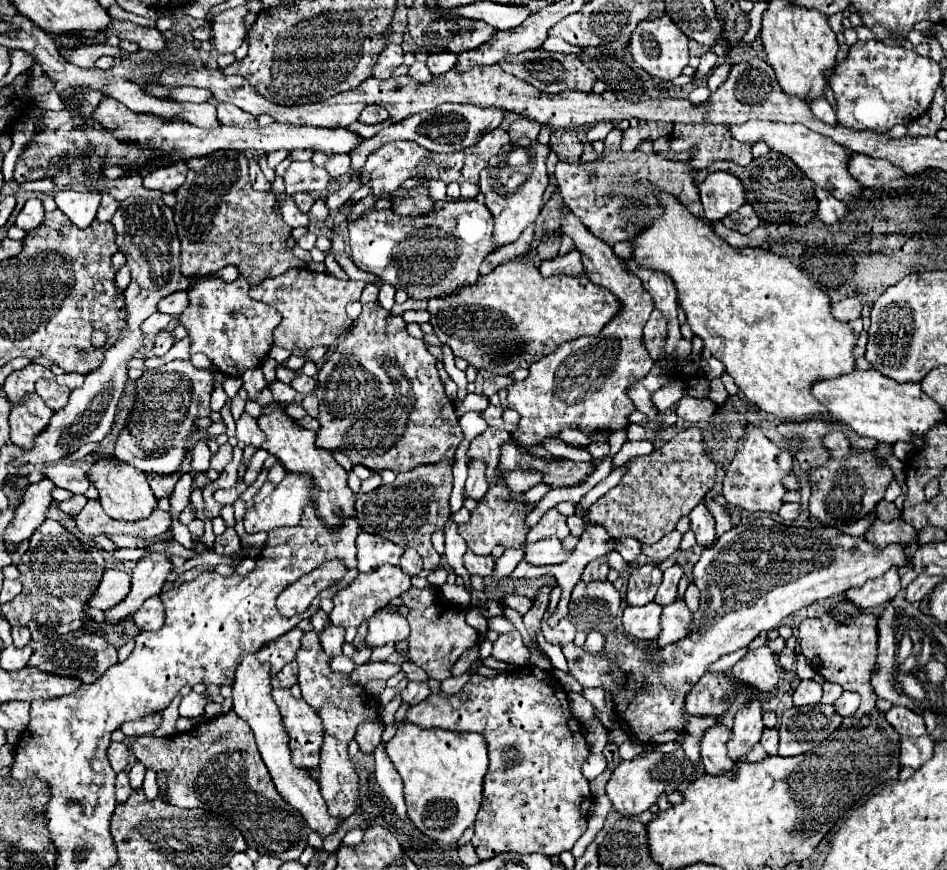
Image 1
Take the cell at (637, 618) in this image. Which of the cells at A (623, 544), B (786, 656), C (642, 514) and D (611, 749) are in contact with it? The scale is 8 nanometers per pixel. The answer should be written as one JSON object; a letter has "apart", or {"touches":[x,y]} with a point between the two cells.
{"A":"apart","B":"apart","C":"apart","D":"apart"}

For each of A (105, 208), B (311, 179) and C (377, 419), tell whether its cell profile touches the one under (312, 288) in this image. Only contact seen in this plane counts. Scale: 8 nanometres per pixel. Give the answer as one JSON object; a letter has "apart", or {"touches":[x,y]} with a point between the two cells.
{"A":"apart","B":"apart","C":{"touches":[342,336]}}

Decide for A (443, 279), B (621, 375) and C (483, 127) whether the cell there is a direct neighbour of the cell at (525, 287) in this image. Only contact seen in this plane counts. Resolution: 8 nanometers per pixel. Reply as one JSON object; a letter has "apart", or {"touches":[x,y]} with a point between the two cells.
{"A":{"touches":[455,291]},"B":{"touches":[586,335]},"C":"apart"}

